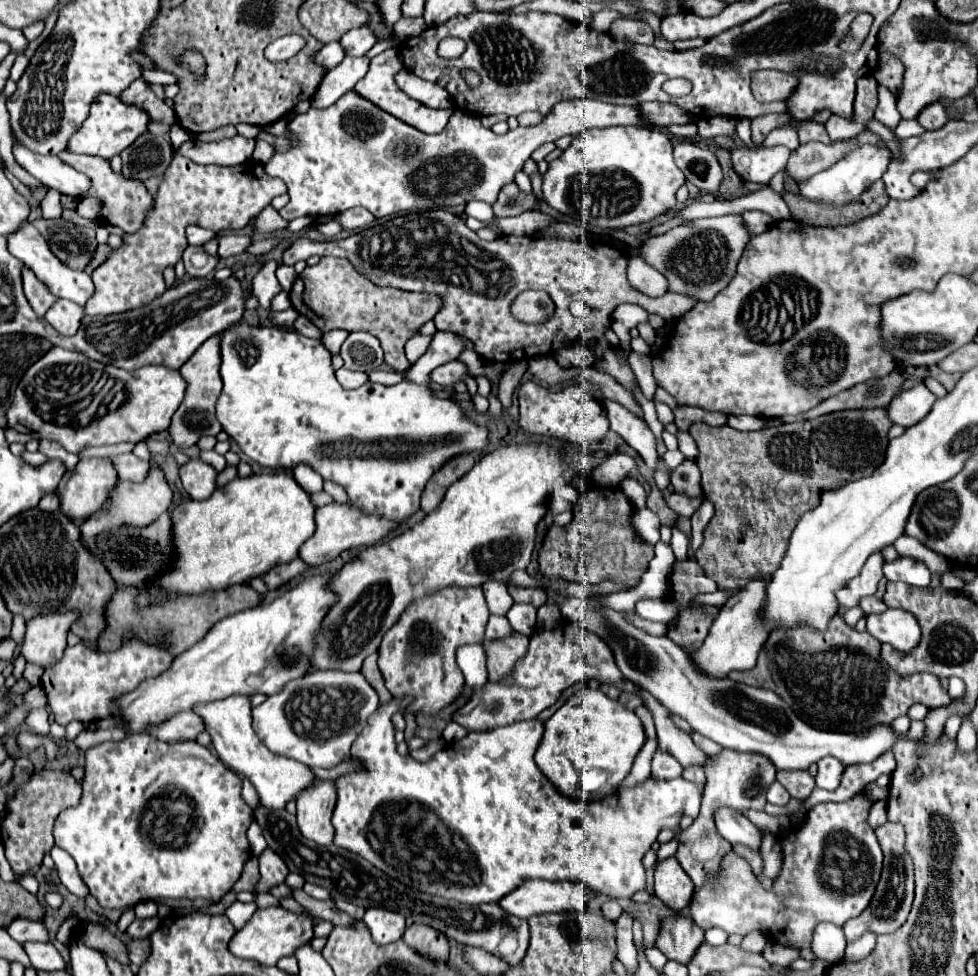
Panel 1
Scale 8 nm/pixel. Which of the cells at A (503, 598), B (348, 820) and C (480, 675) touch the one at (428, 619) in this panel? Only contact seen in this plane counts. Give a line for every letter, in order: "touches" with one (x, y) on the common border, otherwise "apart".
A: touches (485, 599)
B: touches (403, 699)
C: touches (457, 661)

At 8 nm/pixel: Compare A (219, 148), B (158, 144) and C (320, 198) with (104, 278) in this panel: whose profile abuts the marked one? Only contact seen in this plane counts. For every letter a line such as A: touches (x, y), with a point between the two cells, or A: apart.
A: touches (210, 163)
B: touches (168, 166)
C: touches (275, 176)

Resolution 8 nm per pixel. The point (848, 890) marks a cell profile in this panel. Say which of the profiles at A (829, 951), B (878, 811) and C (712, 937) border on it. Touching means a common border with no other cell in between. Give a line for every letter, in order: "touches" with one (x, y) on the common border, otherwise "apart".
A: touches (813, 931)
B: touches (866, 818)
C: touches (719, 928)

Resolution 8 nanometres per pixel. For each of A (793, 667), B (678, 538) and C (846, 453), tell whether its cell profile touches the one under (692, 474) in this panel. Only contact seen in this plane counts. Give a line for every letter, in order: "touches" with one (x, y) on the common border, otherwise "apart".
A: apart
B: apart
C: touches (700, 477)

